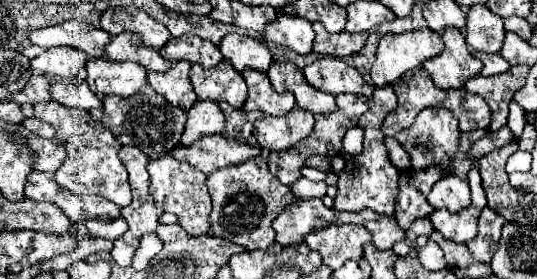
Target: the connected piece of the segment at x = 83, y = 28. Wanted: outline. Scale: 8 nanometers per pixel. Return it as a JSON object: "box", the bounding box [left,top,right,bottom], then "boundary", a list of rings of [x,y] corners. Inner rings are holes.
{"box":[30,19,110,59],"boundary":[[[68,19],[60,25],[32,31],[30,41],[44,49],[58,45],[78,47],[86,53],[88,59],[94,59],[94,57],[104,57],[104,47],[110,43],[110,33],[106,33],[100,27],[82,23],[78,19]]]}

